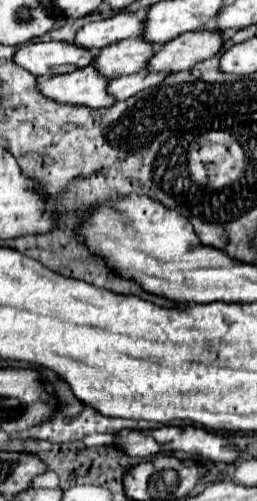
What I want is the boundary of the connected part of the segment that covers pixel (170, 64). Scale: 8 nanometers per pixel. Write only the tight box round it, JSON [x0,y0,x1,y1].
[148,30,224,72]

